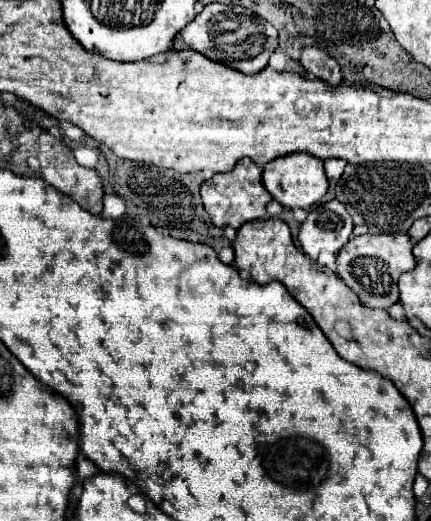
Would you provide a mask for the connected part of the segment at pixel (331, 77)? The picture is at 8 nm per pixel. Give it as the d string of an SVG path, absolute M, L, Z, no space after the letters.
M304 47L300 63L308 73L312 73L316 79L324 81L330 87L338 87L342 81L338 63L328 53L322 53L322 49L318 47Z

